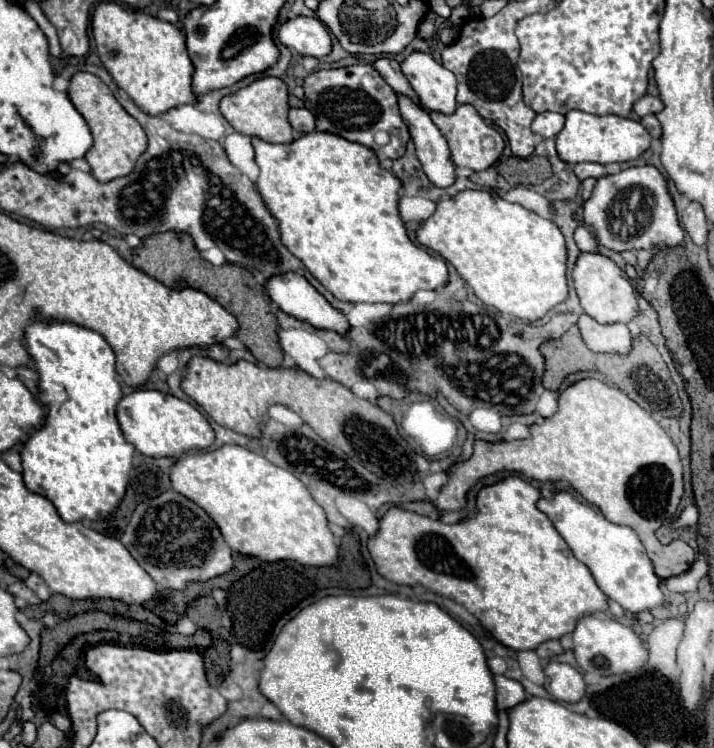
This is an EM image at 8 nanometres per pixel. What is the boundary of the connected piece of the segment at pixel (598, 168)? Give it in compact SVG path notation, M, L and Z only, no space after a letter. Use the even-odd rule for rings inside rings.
M593 162L575 164L573 166L573 172L577 174L579 180L585 180L585 178L601 178L601 176L607 174L607 170L605 170L603 164L593 164Z

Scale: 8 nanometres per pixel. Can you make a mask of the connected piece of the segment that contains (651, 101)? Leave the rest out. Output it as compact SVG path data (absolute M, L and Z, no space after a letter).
M641 96L635 104L633 104L633 112L637 112L637 116L645 116L645 114L657 114L663 108L661 100L657 96Z

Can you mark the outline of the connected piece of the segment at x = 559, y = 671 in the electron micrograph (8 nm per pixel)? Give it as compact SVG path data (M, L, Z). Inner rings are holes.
M549 662L545 666L543 686L557 702L577 702L585 694L583 674L563 662Z

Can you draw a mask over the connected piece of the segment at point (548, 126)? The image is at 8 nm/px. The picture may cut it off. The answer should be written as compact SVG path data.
M541 112L535 116L531 130L543 138L555 138L565 124L565 116L557 112Z

